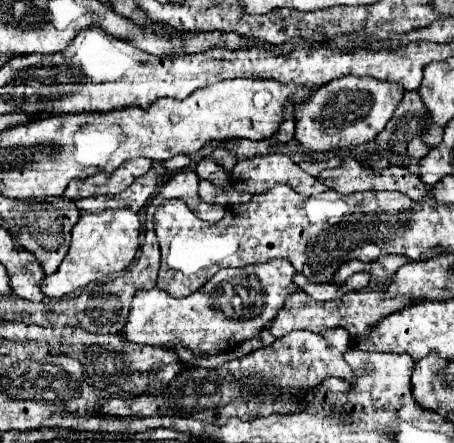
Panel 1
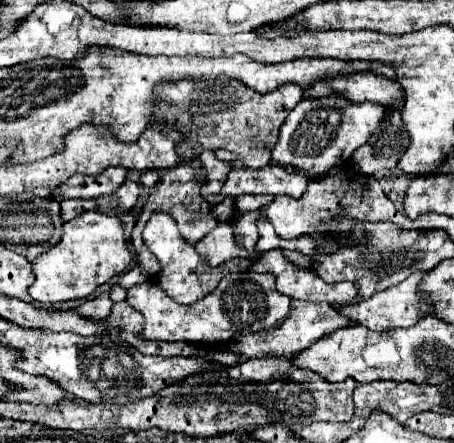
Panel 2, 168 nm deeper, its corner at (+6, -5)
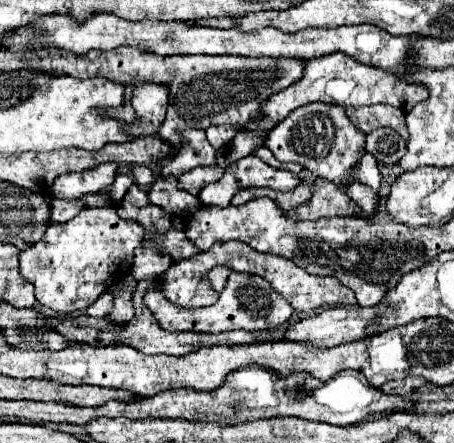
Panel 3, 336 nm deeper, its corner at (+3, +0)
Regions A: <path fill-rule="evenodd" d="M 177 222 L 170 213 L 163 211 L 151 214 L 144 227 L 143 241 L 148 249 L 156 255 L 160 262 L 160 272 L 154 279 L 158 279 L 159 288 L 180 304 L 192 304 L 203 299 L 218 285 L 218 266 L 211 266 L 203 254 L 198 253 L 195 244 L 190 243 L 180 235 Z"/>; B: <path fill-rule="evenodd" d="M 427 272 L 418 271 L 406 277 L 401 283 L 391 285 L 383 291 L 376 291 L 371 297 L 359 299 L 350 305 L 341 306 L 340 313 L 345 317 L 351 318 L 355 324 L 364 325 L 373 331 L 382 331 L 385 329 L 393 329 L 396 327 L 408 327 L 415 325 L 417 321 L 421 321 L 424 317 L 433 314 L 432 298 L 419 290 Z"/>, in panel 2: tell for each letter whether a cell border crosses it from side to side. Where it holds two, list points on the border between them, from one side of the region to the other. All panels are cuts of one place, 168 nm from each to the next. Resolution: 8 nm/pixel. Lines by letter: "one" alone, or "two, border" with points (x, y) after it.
A: one
B: one

